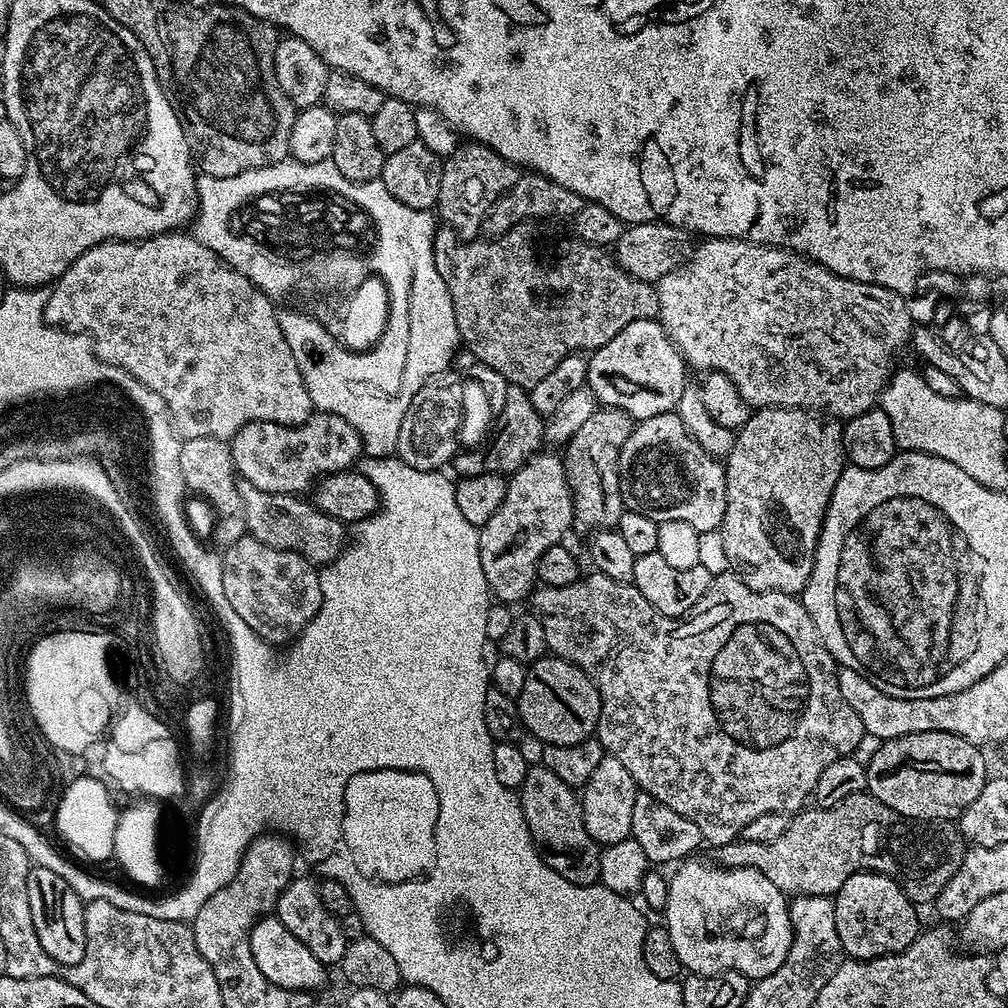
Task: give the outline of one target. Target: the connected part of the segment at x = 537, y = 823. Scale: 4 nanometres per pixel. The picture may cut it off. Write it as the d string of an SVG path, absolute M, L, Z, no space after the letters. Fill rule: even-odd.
M532 766L520 783L518 799L530 838L549 872L562 874L564 880L575 884L597 883L600 879L601 845L590 838L590 830L586 830L577 789L566 786L566 782L562 782L562 778L556 777L549 768Z

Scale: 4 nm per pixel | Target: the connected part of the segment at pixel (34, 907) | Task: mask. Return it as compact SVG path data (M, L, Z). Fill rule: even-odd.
M32 866L29 867L26 878L26 898L30 898L30 918L34 918L34 930L38 934L38 942L42 942L42 950L46 950L46 954L50 954L50 958L54 958L54 962L59 964L74 966L82 962L82 954L86 954L86 904L80 899L80 895L70 890L70 885L59 874L54 874L54 870Z

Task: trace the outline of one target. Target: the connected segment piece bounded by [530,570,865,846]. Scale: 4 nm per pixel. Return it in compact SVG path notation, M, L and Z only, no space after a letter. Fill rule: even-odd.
M724 570L721 576L720 573L713 575L710 590L706 590L699 602L699 610L693 611L687 618L673 619L670 623L669 617L658 614L658 610L654 610L654 606L650 606L650 602L638 594L632 583L606 578L598 571L593 571L591 575L581 575L570 586L540 586L533 591L530 608L542 622L542 630L546 630L548 652L578 666L596 683L600 692L600 717L594 736L602 742L605 753L618 758L618 762L630 770L630 778L634 778L639 791L650 794L662 806L670 806L674 814L690 818L690 822L698 826L701 837L707 843L709 840L709 845L725 844L737 839L744 828L761 814L795 814L801 811L815 793L822 770L826 770L826 766L840 756L855 753L858 742L862 742L865 734L862 718L858 718L858 714L850 710L846 698L842 698L836 660L830 650L826 650L818 634L818 626L814 626L814 618L810 618L796 596L787 596L784 592L755 592L731 571Z

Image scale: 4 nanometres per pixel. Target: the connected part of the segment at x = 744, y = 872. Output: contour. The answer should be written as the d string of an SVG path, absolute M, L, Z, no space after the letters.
M693 859L683 861L675 869L676 873L671 873L668 889L670 890L670 898L666 898L666 906L662 913L663 927L668 929L670 934L670 943L674 945L674 954L678 954L678 962L681 969L685 973L694 976L709 976L710 974L722 974L723 972L737 972L748 977L749 981L755 982L766 978L770 974L774 974L774 970L778 970L778 966L782 966L782 962L786 962L786 954L790 954L790 946L792 945L792 923L790 922L790 914L788 906L789 897L785 893L778 890L778 886L774 886L774 882L770 882L770 878L766 878L766 874L758 874L758 870L753 868L727 868L723 869L719 866L710 864L708 866L704 862L694 862Z

